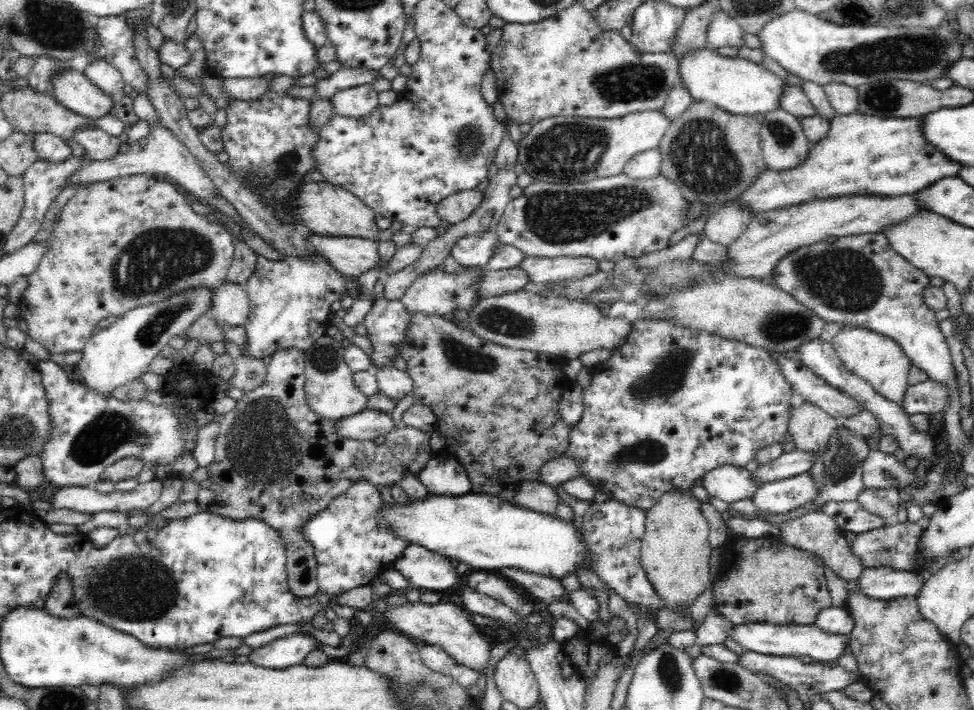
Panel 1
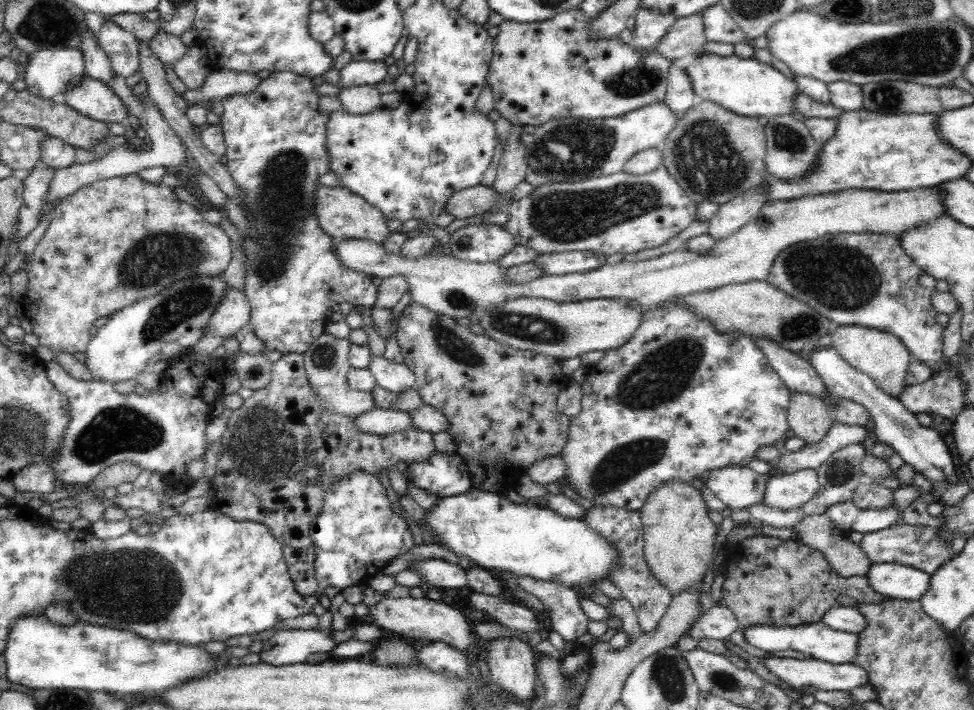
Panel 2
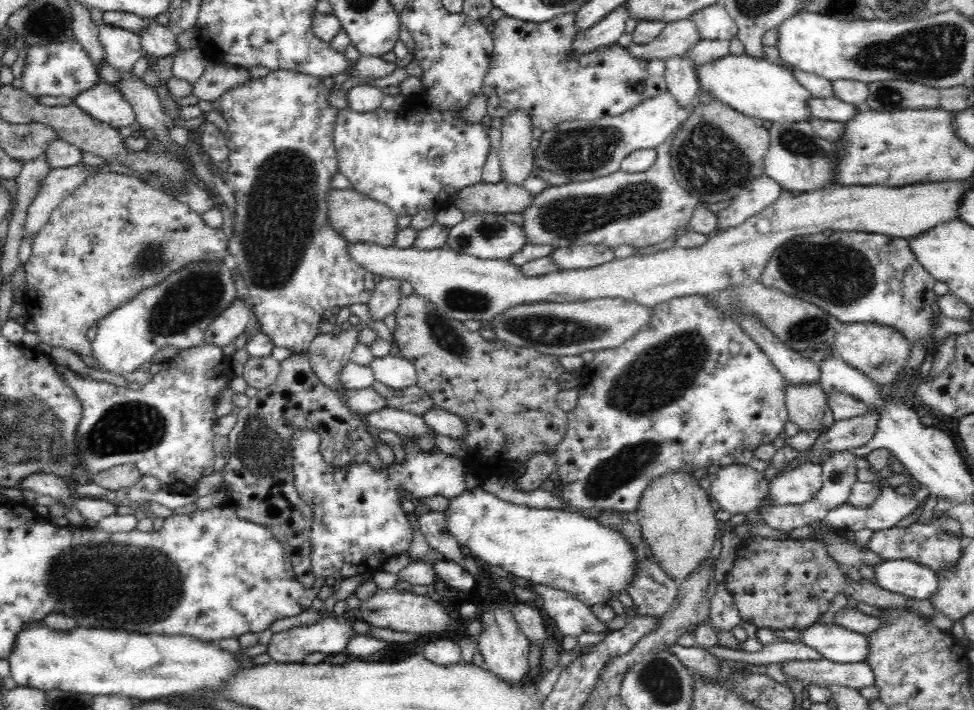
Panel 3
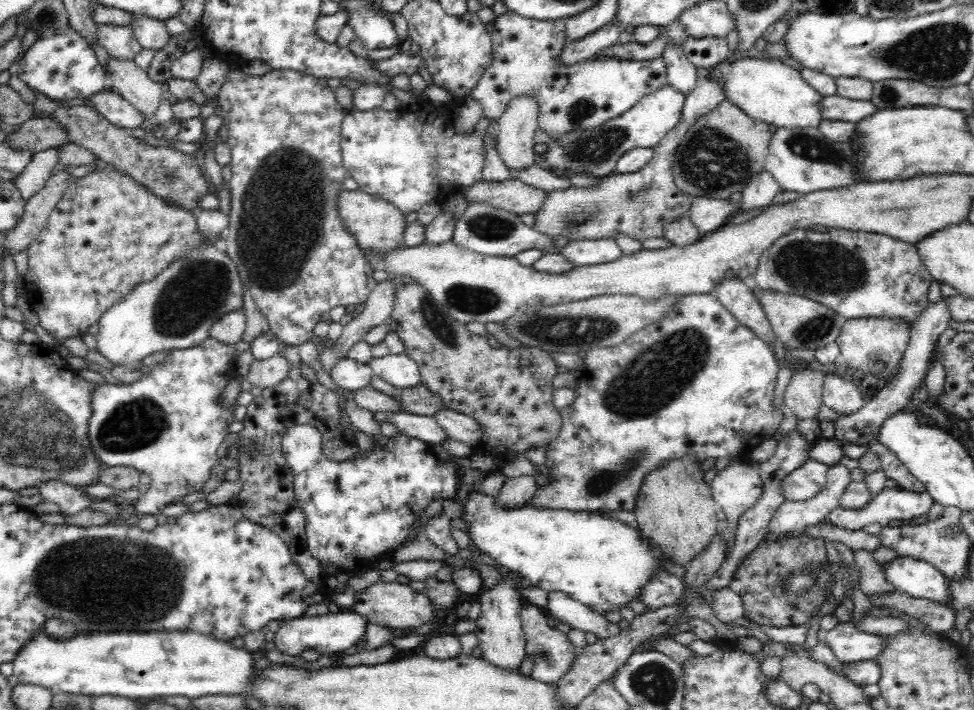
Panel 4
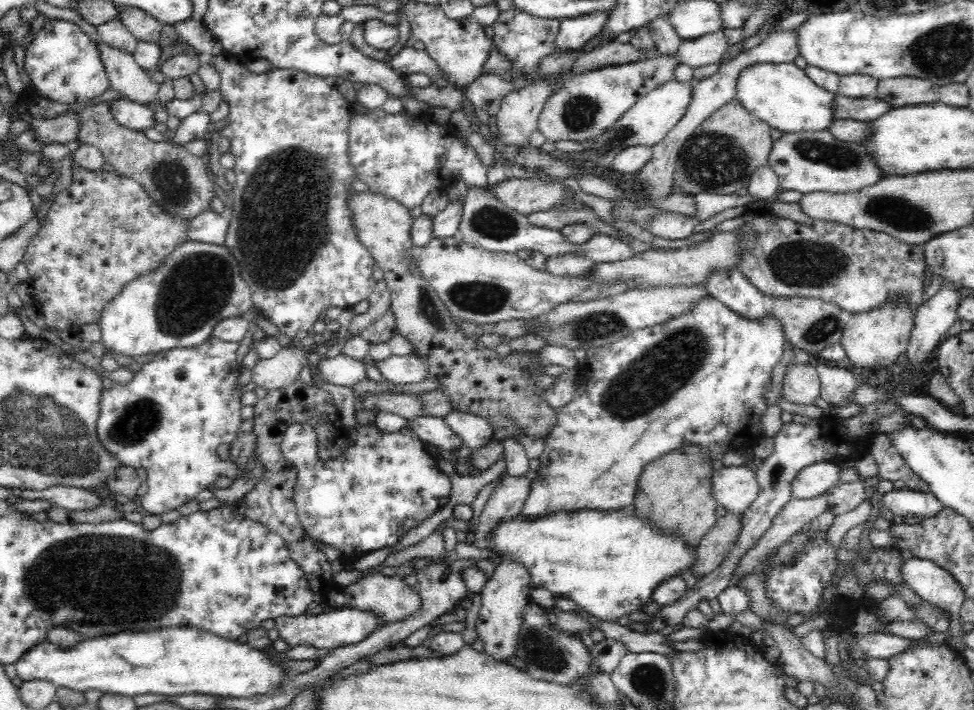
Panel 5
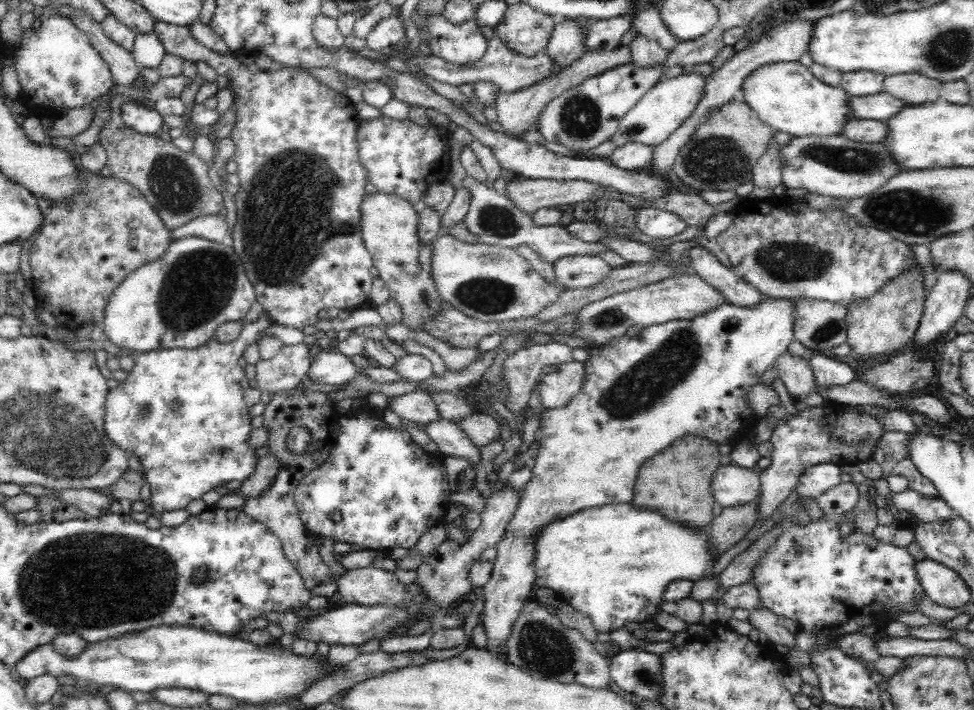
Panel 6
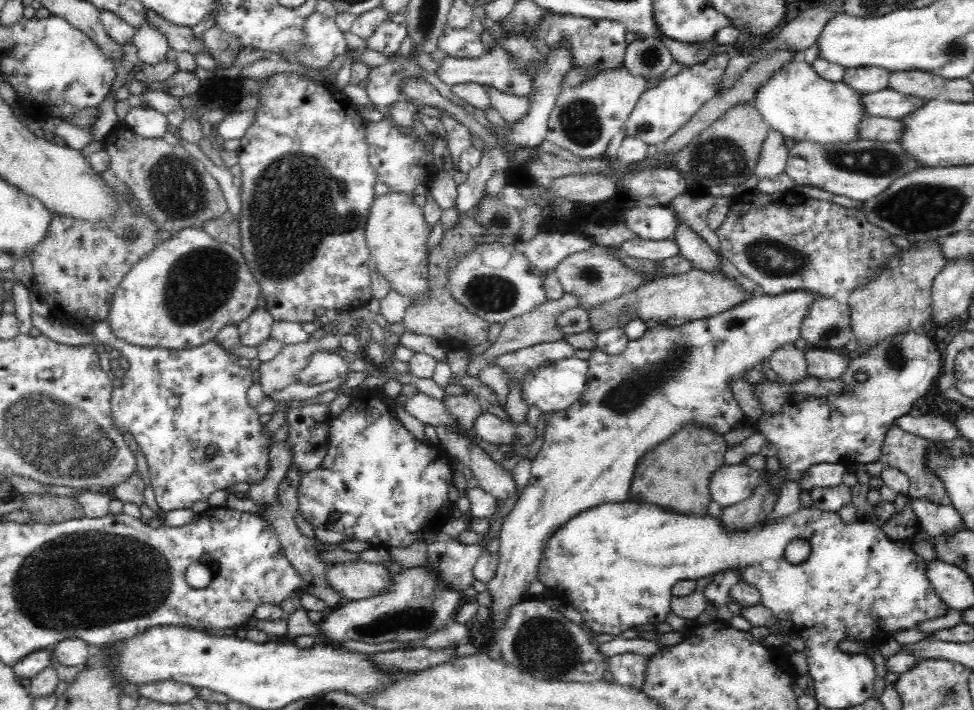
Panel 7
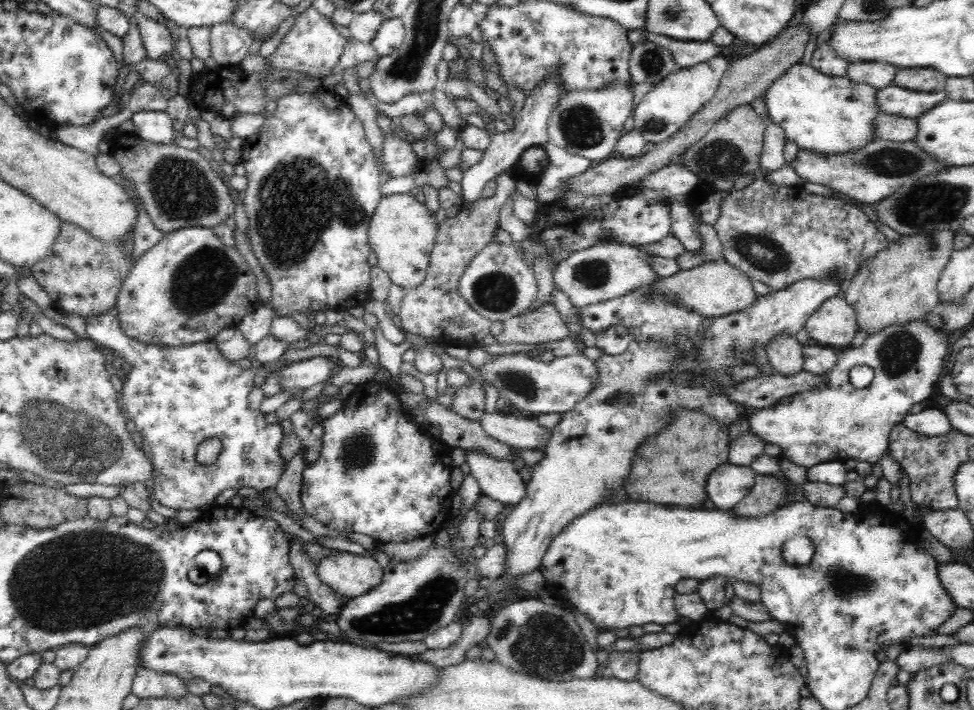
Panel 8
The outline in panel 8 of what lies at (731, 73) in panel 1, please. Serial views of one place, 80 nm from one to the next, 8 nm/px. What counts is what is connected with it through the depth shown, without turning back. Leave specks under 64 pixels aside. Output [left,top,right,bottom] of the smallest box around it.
[762,61,878,154]

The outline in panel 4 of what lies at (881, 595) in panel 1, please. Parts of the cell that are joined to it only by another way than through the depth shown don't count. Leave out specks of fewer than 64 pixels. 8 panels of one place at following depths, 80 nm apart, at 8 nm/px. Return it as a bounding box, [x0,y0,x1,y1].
[882,556,950,605]

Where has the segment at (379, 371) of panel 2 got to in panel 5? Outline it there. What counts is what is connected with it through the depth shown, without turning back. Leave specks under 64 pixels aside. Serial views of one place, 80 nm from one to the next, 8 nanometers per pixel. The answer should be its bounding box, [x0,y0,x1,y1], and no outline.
[375,356,426,384]

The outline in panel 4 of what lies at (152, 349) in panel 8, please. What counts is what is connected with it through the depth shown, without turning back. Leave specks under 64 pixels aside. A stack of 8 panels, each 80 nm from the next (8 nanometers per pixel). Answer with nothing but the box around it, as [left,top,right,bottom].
[86,337,238,515]

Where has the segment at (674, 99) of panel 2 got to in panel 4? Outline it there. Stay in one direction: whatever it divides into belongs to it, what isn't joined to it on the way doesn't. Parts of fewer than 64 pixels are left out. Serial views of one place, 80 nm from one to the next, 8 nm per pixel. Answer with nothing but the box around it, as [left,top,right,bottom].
[662,45,699,98]

